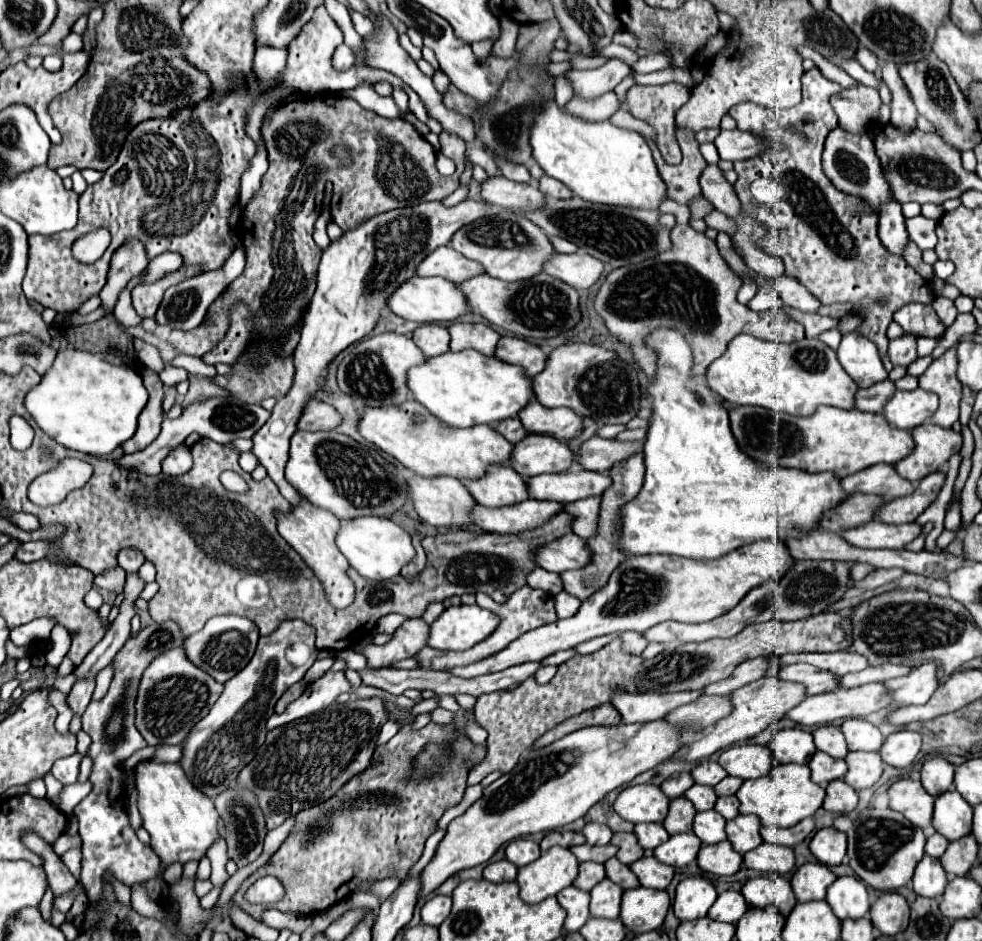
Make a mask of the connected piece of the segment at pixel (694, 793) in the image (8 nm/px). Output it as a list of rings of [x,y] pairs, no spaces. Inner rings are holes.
[[[693,785],[691,789],[687,789],[685,795],[695,805],[697,811],[709,811],[709,809],[713,809],[713,805],[717,801],[713,787],[707,787],[707,785]]]

